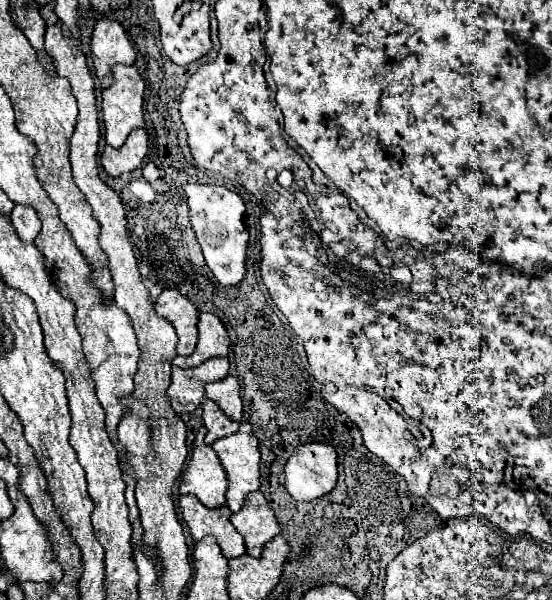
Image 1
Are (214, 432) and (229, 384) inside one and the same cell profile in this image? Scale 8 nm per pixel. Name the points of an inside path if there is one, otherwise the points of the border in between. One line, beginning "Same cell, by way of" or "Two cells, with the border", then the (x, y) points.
Two cells, with the border (205, 399), (213, 400), (228, 418), (239, 423)

